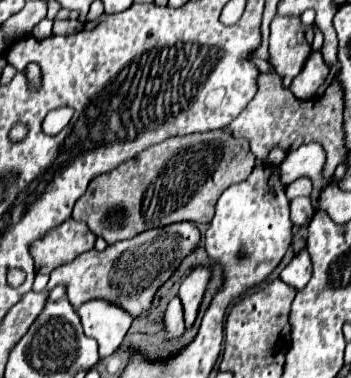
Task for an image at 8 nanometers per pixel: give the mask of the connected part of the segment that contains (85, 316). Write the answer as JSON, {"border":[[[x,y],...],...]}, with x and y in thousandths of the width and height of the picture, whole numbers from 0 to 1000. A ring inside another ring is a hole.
{"border":[[[251,794],[222,815],[239,878],[285,910],[285,947],[313,942],[353,899],[376,836],[302,794]]]}

